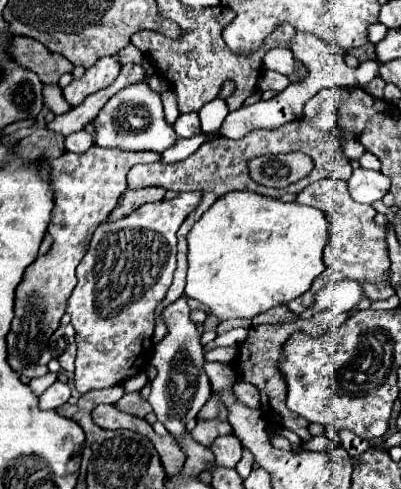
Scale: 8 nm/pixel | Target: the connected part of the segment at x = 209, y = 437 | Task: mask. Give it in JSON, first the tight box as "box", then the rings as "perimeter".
{"box":[190,420,234,447],"perimeter":[[[196,420],[196,428],[190,432],[190,436],[204,446],[209,447],[210,444],[222,434],[234,434],[232,426],[228,422],[220,422],[220,420]]]}

